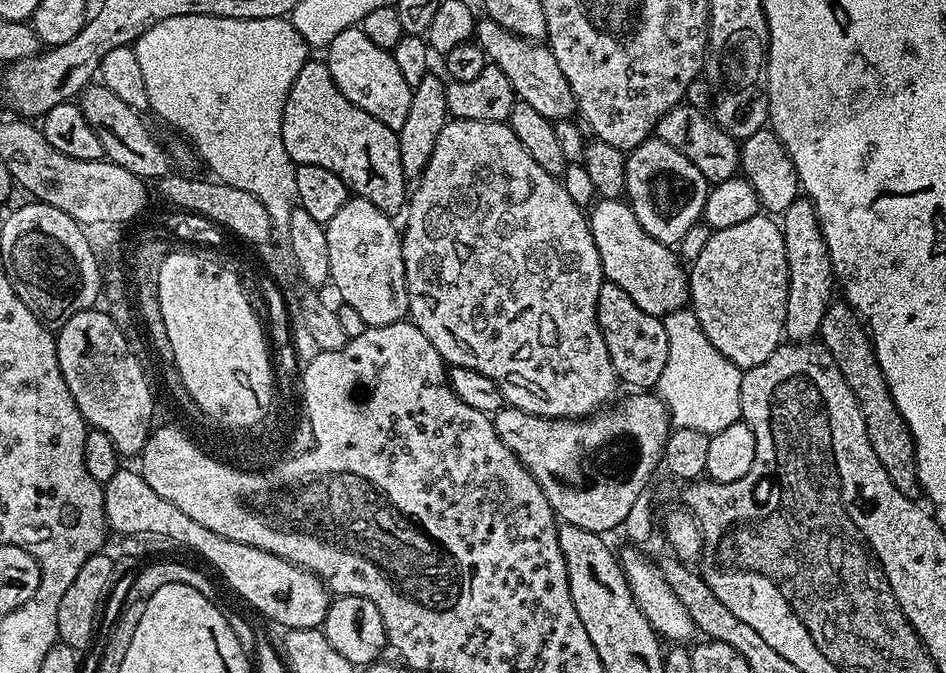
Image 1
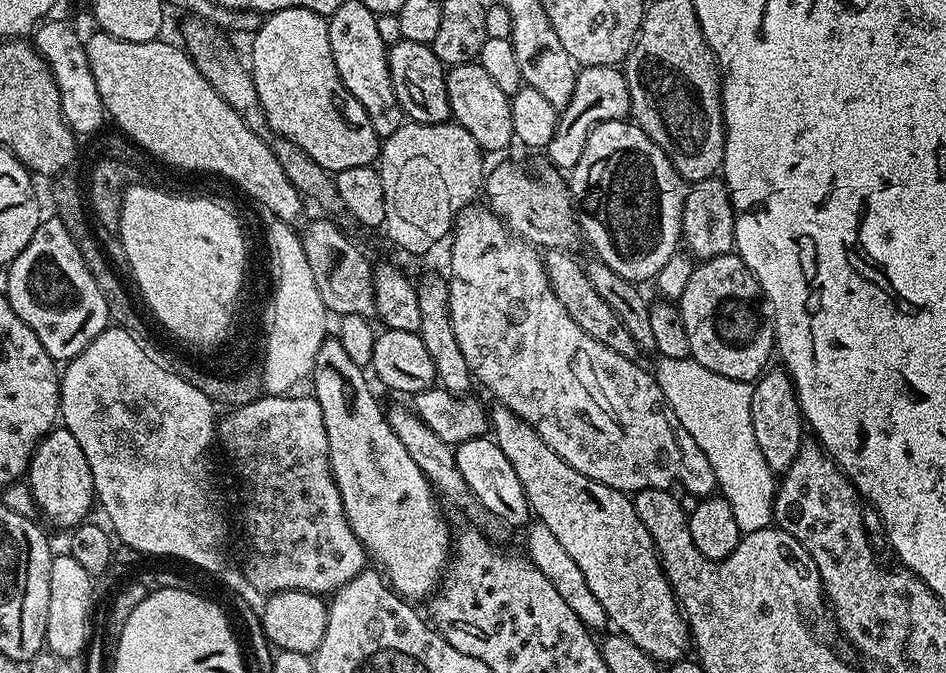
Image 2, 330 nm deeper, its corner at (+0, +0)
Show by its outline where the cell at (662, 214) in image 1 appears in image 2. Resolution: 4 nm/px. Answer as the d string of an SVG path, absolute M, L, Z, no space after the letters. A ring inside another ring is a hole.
M627 119L602 122L586 138L586 150L578 166L570 170L570 195L578 217L578 227L585 241L592 243L599 263L610 266L622 278L633 282L651 281L666 266L682 240L682 210L685 181L681 180L670 158L634 122Z

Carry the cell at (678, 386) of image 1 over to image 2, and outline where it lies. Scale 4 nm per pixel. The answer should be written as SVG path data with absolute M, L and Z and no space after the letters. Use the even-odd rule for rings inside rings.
M691 358L657 359L654 375L662 394L666 394L666 402L670 402L670 410L678 414L678 422L686 426L686 434L698 442L698 450L706 454L706 462L710 462L710 470L714 470L716 487L719 495L730 502L730 510L734 510L734 522L738 522L741 533L757 532L773 523L772 501L776 498L777 477L766 466L766 458L762 458L762 450L758 450L758 441L754 439L754 422L750 422L750 398L752 384L747 380L726 378L722 374L714 374L714 370L706 370L698 361Z

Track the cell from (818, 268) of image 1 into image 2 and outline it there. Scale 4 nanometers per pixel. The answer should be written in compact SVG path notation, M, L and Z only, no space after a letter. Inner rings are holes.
M784 370L772 371L765 371L752 384L750 422L754 422L754 439L758 441L758 450L762 450L762 458L766 458L766 466L770 466L774 474L783 474L796 461L805 443L806 425L791 377Z

